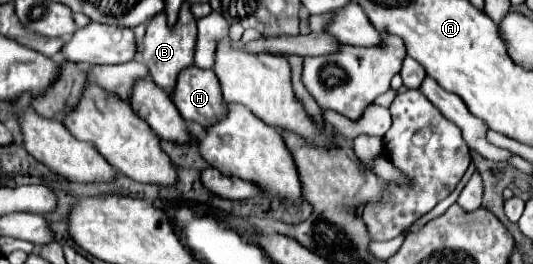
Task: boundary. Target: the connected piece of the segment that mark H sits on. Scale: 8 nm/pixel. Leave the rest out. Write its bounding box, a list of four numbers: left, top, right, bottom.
[171,65,225,127]

